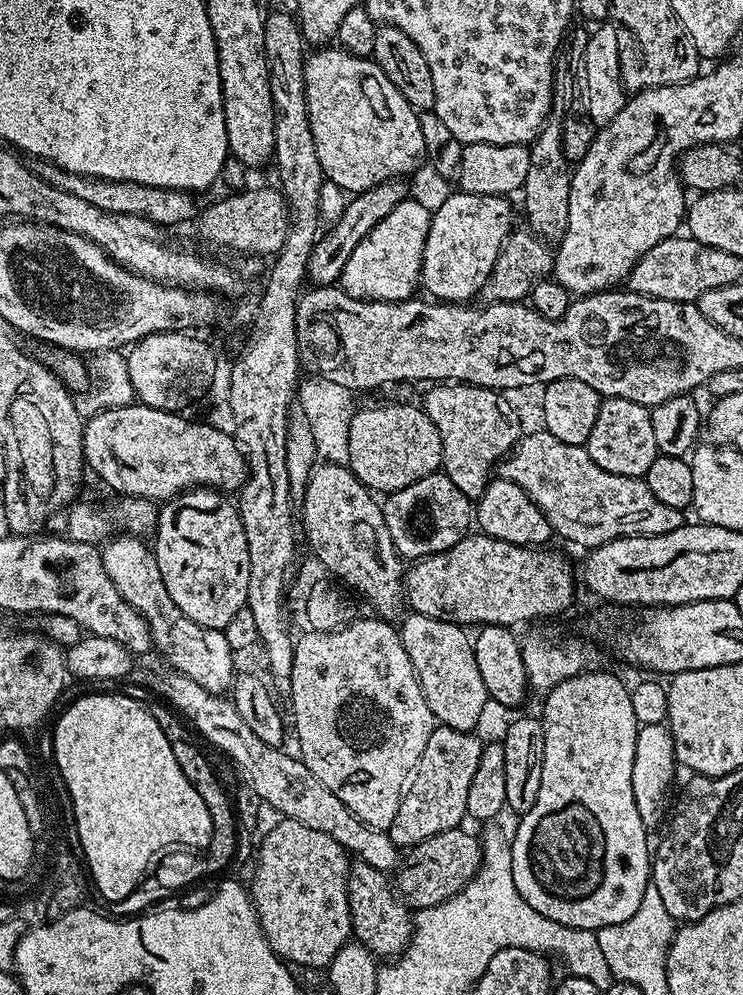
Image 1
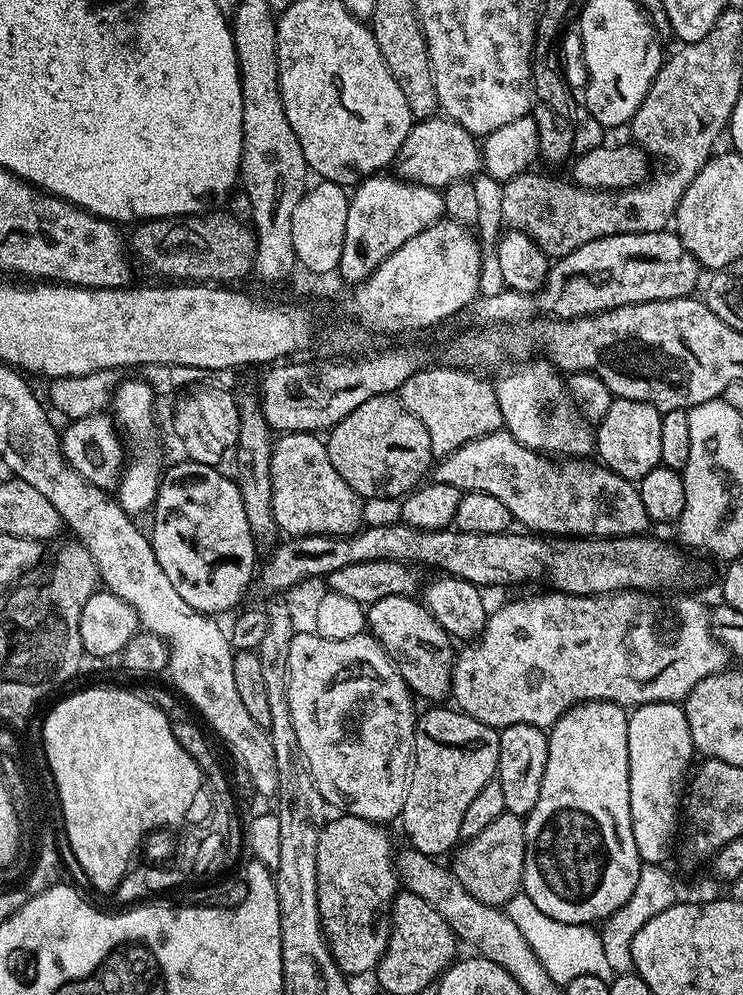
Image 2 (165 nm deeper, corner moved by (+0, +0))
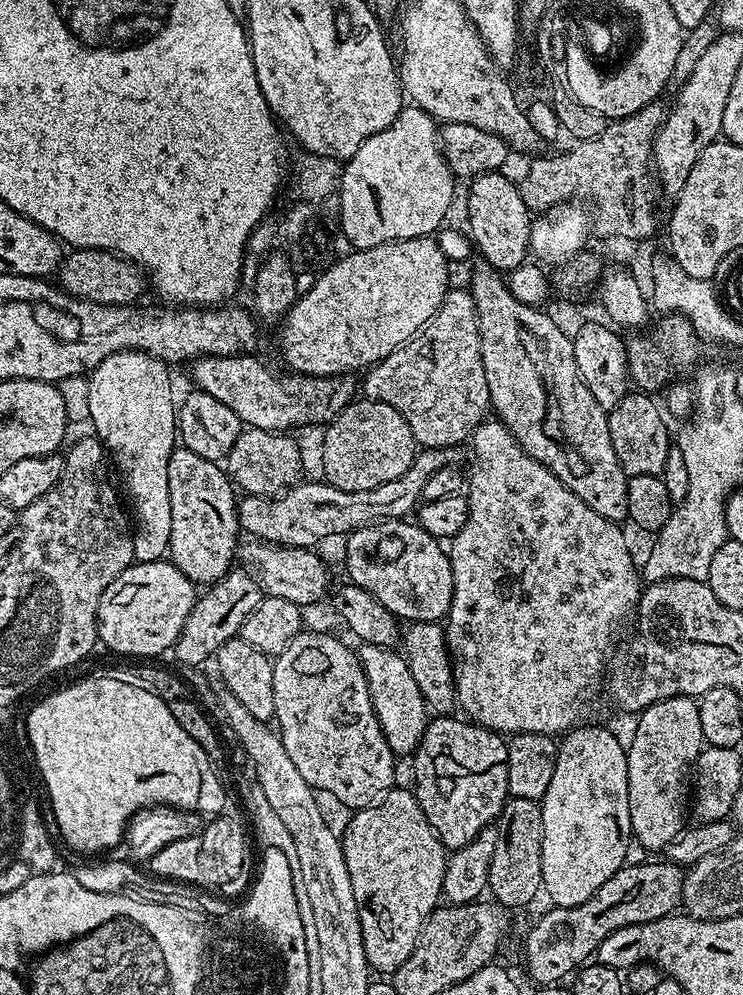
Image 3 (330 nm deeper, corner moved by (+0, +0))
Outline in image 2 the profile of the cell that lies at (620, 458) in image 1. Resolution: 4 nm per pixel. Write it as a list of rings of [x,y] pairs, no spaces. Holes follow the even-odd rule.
[[[613,399],[606,418],[595,425],[595,455],[599,463],[622,478],[638,482],[650,470],[661,467],[662,413],[659,408],[637,400]]]

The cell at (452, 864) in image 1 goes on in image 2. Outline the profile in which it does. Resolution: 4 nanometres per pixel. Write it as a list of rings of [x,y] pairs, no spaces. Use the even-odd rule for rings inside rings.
[[[504,811],[482,834],[473,840],[463,841],[455,849],[450,861],[452,872],[483,904],[507,906],[510,898],[514,898],[521,891],[524,883],[524,859],[526,858],[526,834],[524,820],[519,816]]]

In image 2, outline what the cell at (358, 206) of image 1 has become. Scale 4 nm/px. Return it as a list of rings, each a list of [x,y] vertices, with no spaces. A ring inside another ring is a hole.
[[[443,114],[431,116],[429,120],[415,121],[394,161],[394,172],[399,179],[437,190],[443,190],[459,180],[475,177],[475,172],[479,173],[481,168],[477,137]]]

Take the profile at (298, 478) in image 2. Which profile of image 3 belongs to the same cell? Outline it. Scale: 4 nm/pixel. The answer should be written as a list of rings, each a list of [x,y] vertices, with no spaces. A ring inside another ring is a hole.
[[[245,427],[234,442],[233,449],[230,450],[226,459],[226,471],[233,481],[245,493],[254,496],[273,497],[284,491],[285,488],[292,487],[301,479],[300,476],[300,448],[291,440],[291,435],[281,434],[279,432],[267,432],[266,430],[258,430],[257,428]]]

